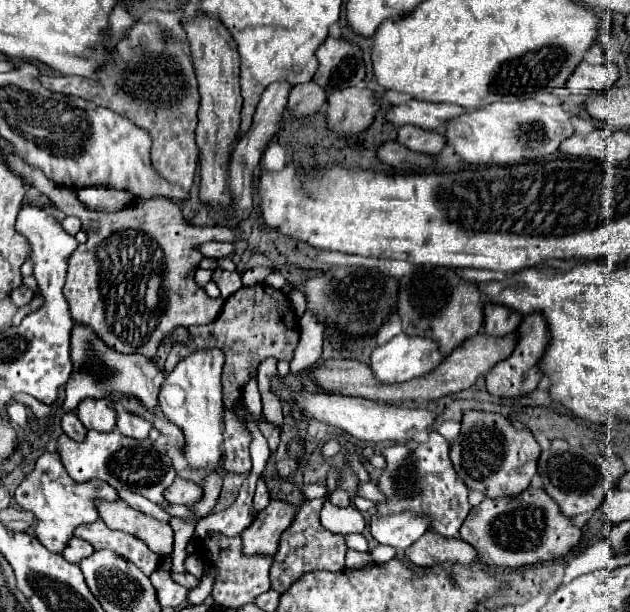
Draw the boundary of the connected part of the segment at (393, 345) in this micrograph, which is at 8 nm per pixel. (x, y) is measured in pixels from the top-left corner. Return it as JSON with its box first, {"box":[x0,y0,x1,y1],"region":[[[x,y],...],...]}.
{"box":[370,334,442,384],"region":[[[398,334],[372,352],[370,368],[376,380],[398,384],[432,372],[440,362],[442,354],[434,340]]]}

